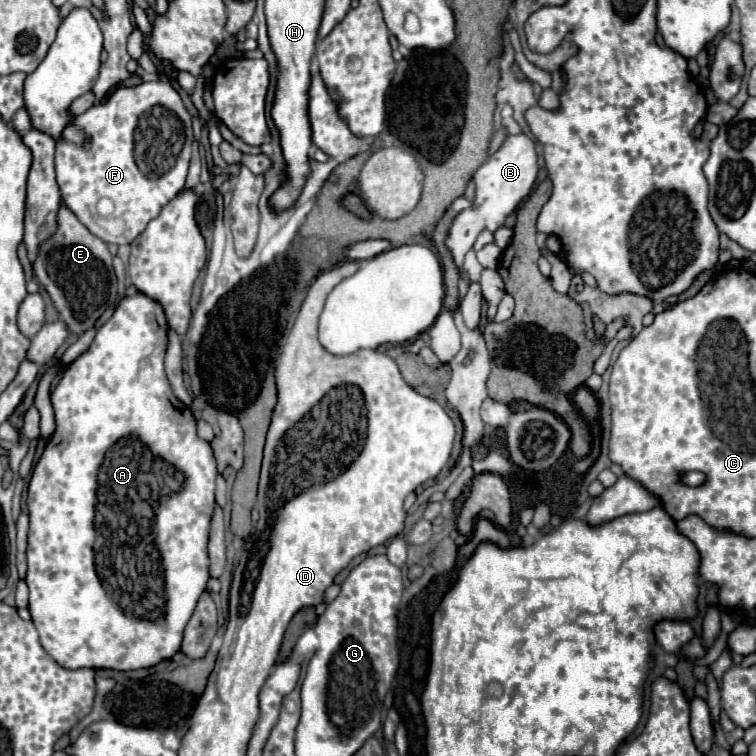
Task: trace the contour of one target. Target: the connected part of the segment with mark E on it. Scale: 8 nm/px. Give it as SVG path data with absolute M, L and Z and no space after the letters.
M61 202L57 214L57 230L51 238L39 244L37 260L33 262L33 270L41 286L47 290L59 318L65 322L69 334L81 336L83 332L95 326L95 320L115 302L117 280L111 266L111 254L107 244L93 236L77 216Z

